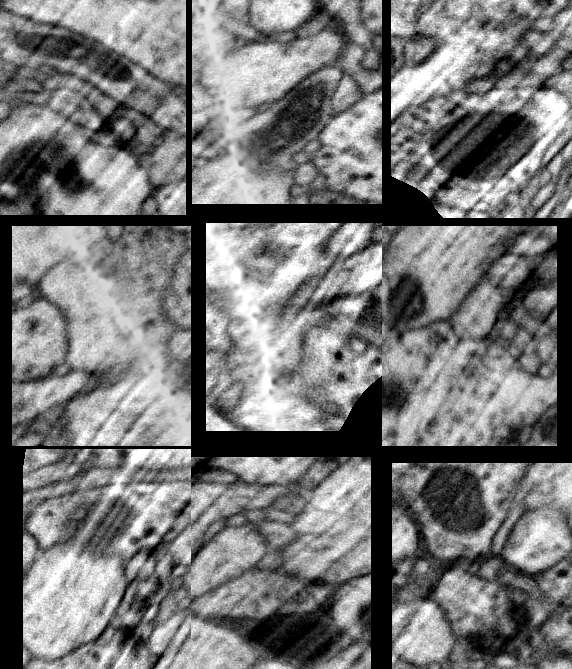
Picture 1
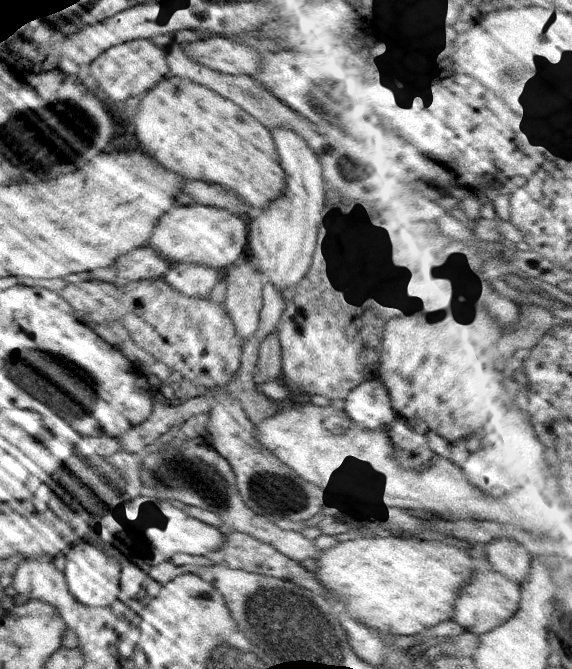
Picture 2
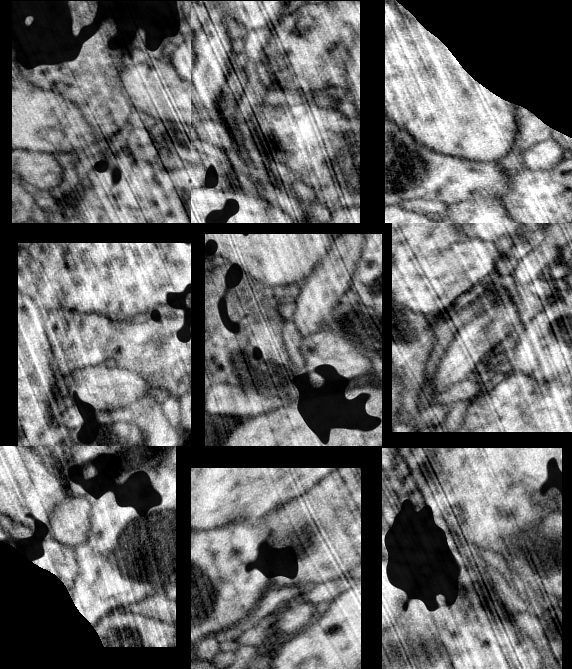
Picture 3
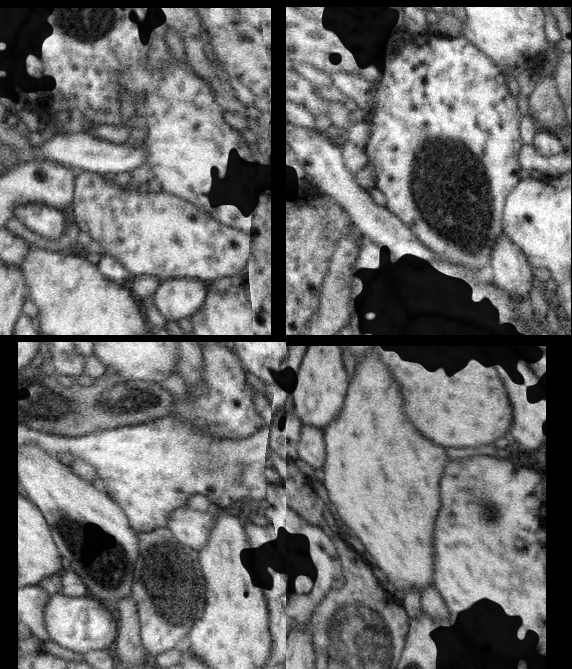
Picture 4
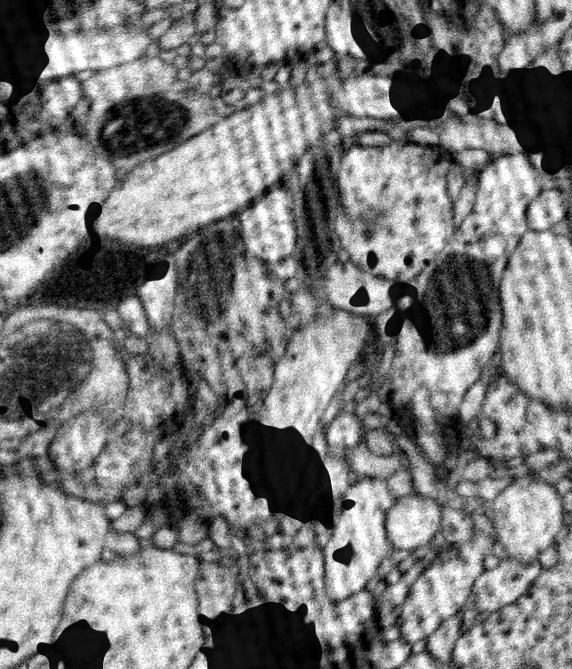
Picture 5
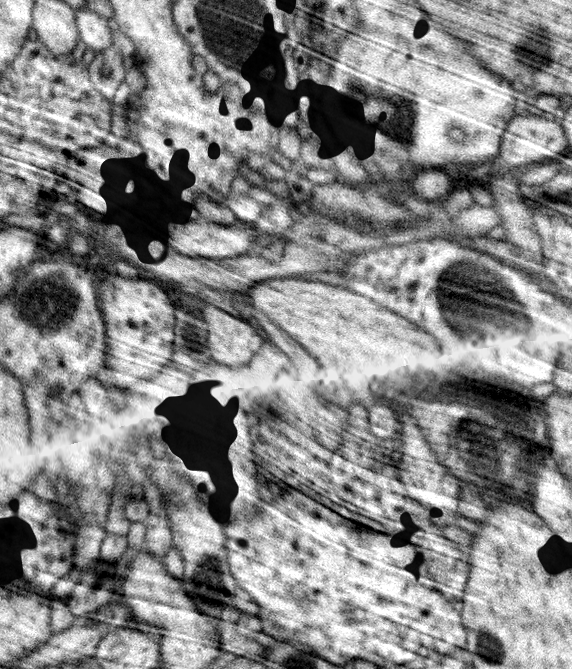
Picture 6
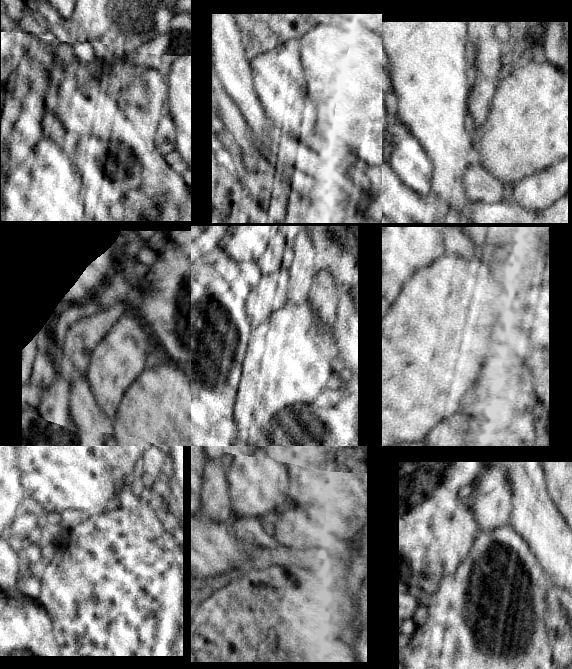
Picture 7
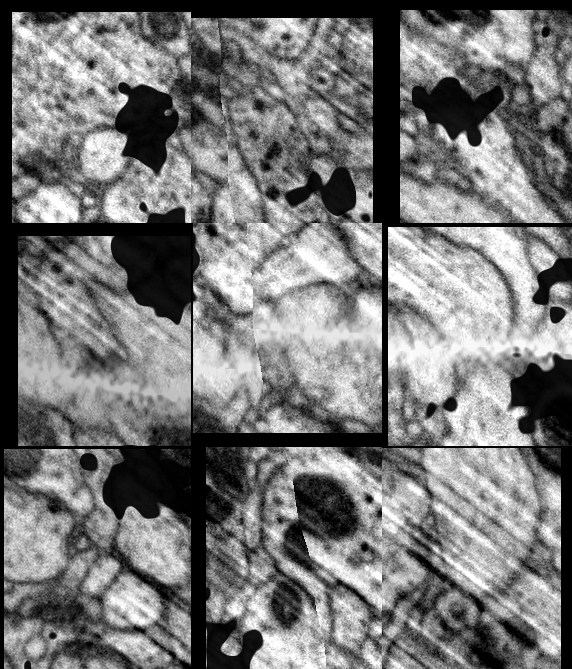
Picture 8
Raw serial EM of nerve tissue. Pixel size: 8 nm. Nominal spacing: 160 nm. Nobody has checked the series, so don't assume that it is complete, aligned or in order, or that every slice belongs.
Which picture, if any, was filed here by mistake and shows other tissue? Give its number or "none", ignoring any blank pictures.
none

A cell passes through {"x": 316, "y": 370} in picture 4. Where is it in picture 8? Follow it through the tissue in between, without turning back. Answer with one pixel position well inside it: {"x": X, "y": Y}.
{"x": 427, "y": 370}

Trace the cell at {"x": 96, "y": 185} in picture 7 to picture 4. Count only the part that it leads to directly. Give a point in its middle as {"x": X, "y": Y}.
{"x": 67, "y": 363}

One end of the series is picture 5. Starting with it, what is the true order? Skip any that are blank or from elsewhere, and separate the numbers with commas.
5, 3, 6, 1, 8, 2, 7, 4

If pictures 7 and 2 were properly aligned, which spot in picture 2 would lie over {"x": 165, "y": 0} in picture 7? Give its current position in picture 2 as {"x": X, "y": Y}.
{"x": 96, "y": 503}

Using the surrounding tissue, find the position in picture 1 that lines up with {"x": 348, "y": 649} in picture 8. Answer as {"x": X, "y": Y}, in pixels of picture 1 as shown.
{"x": 487, "y": 286}

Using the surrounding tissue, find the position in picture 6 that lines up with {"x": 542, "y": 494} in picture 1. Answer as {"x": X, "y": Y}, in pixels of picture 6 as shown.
{"x": 129, "y": 353}

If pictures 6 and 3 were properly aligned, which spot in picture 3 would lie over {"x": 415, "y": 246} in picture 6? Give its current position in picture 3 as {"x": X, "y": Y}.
{"x": 258, "y": 588}

